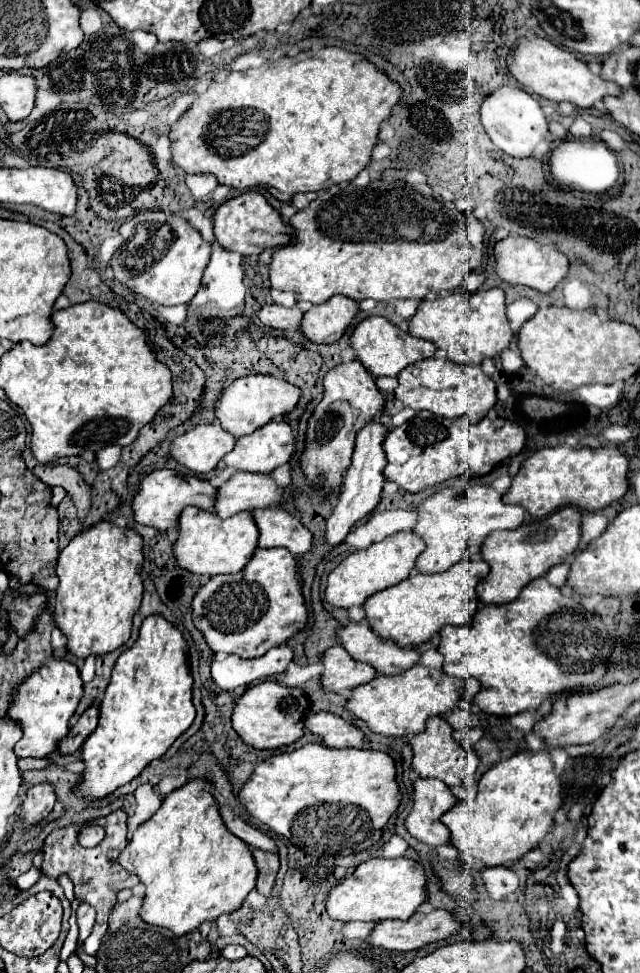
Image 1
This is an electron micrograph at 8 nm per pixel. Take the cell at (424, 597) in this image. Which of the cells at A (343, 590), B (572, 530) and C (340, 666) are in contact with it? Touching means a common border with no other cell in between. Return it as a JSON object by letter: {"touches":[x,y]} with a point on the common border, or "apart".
{"A":{"touches":[388,586]},"B":{"touches":[485,575]},"C":"apart"}

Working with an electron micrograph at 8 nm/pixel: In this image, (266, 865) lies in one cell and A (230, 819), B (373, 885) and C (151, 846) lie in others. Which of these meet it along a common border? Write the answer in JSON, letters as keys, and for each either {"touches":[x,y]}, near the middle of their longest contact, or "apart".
{"A":{"touches":[265,850]},"B":"apart","C":{"touches":[255,866]}}

